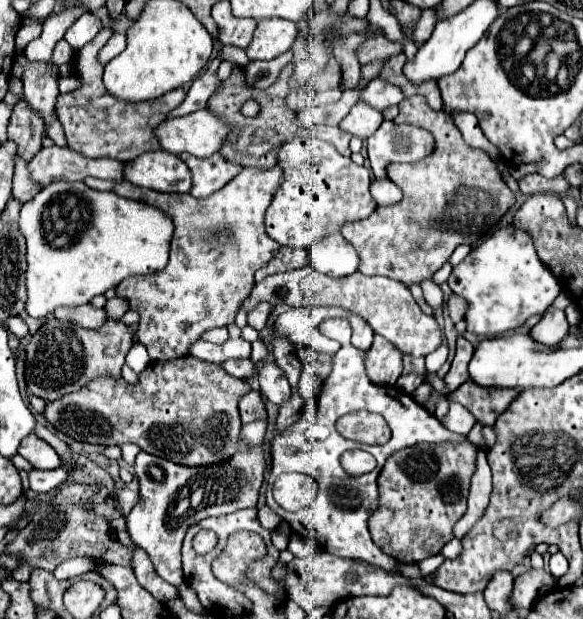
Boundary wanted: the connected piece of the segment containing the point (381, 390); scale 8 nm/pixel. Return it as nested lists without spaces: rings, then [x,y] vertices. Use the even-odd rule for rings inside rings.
[[[342,345],[340,351],[334,355],[334,367],[330,377],[322,385],[322,393],[318,399],[318,409],[314,417],[300,417],[294,425],[284,429],[282,433],[276,433],[270,441],[272,447],[272,469],[268,477],[268,491],[266,491],[266,505],[274,509],[284,521],[290,521],[290,525],[298,531],[298,523],[304,525],[306,535],[320,543],[328,553],[338,555],[338,557],[350,557],[350,559],[360,559],[366,563],[372,563],[374,567],[380,567],[388,573],[400,573],[402,563],[384,555],[370,539],[368,533],[368,517],[378,509],[378,487],[376,487],[376,477],[380,469],[384,467],[386,459],[390,457],[392,451],[416,445],[416,443],[442,443],[442,441],[462,441],[464,435],[456,435],[448,429],[442,427],[442,423],[422,405],[418,405],[408,393],[404,393],[398,387],[382,387],[374,385],[366,371],[364,371],[364,351],[352,347],[352,345]],[[350,409],[366,409],[372,413],[380,413],[386,423],[392,429],[392,437],[384,445],[362,445],[350,439],[344,439],[334,423],[338,417],[350,413]],[[288,447],[296,447],[296,453],[288,453]],[[350,447],[362,447],[364,451],[372,453],[378,461],[376,469],[364,475],[348,475],[342,465],[340,465],[340,455],[350,449]],[[284,471],[294,471],[294,473],[308,473],[316,483],[318,483],[318,495],[316,499],[296,511],[290,513],[282,509],[278,503],[274,503],[272,497],[272,483],[274,479],[284,473]]]

